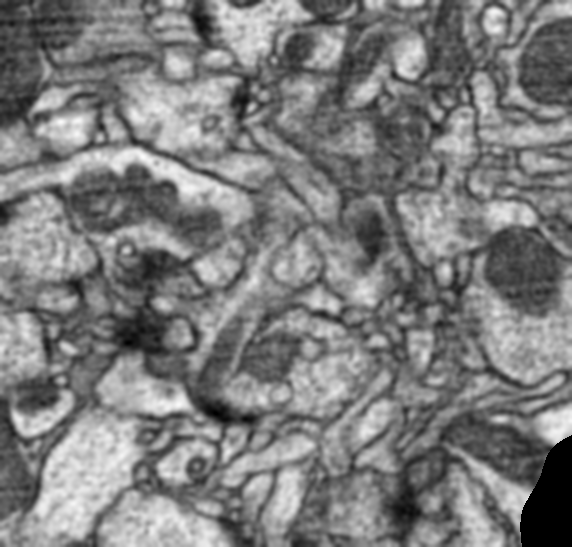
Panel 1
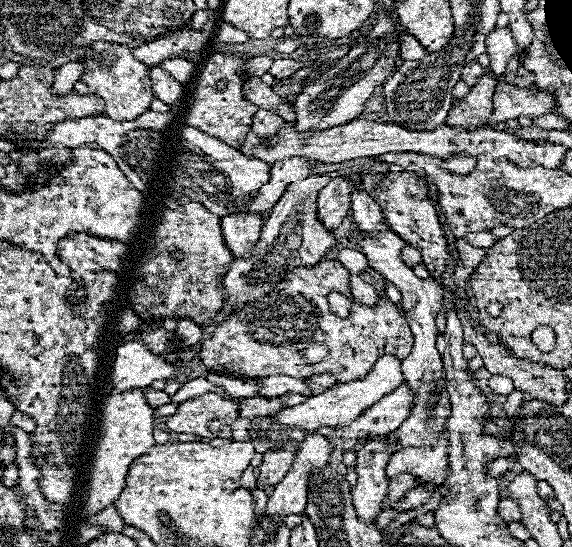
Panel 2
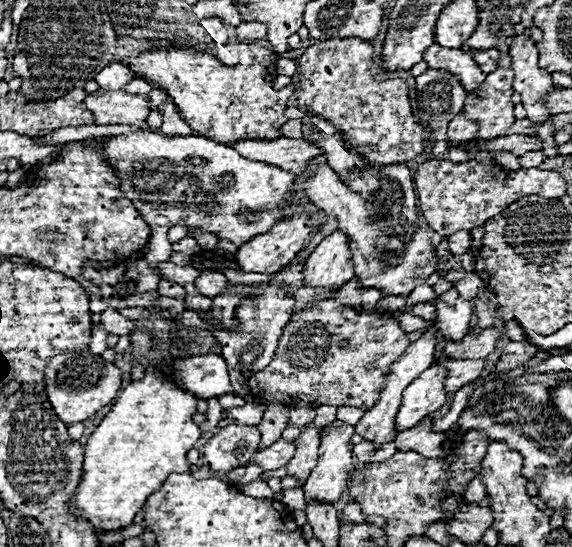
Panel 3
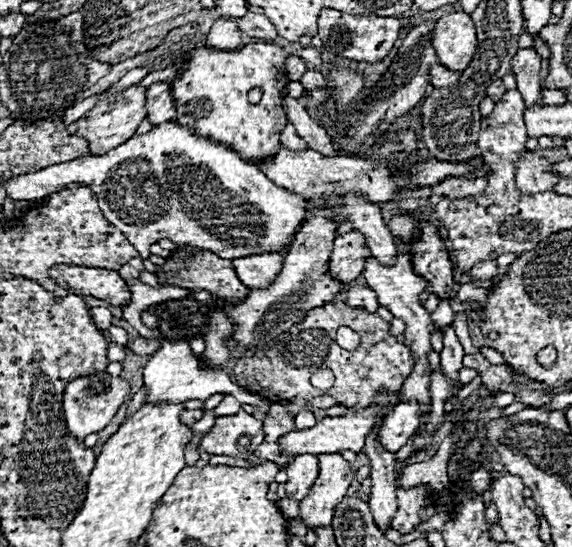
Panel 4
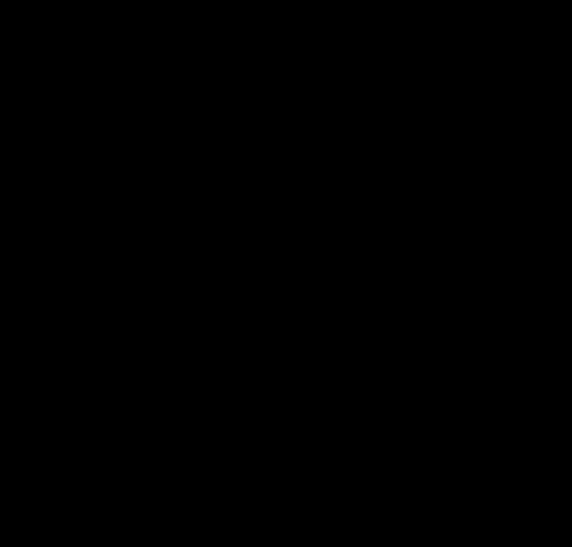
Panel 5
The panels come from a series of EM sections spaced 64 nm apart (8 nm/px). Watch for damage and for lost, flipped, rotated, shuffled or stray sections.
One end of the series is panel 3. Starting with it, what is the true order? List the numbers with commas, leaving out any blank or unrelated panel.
3, 1, 4, 2

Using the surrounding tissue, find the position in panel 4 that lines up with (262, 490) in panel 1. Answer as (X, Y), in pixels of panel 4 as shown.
(307, 470)

